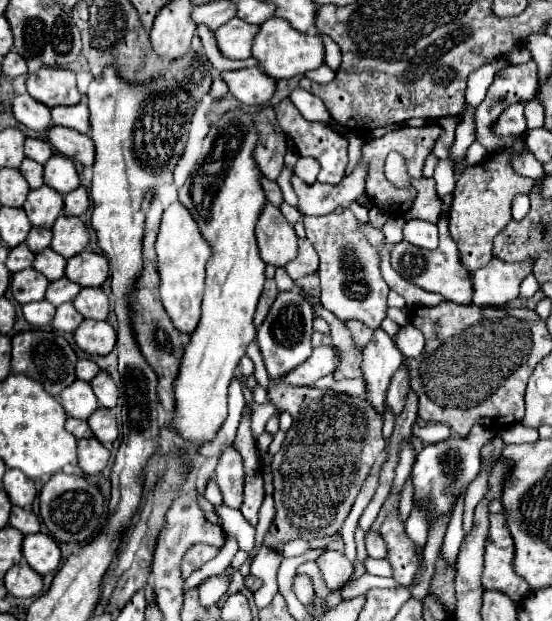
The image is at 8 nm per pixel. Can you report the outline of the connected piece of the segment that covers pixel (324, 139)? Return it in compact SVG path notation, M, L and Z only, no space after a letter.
M289 98L281 100L275 112L277 112L279 126L293 138L295 148L299 150L299 154L311 156L311 158L315 158L321 164L321 172L319 172L317 180L332 185L339 184L347 166L347 146L349 146L347 138L341 136L333 126L327 126L323 122L309 122L309 120L305 120Z

